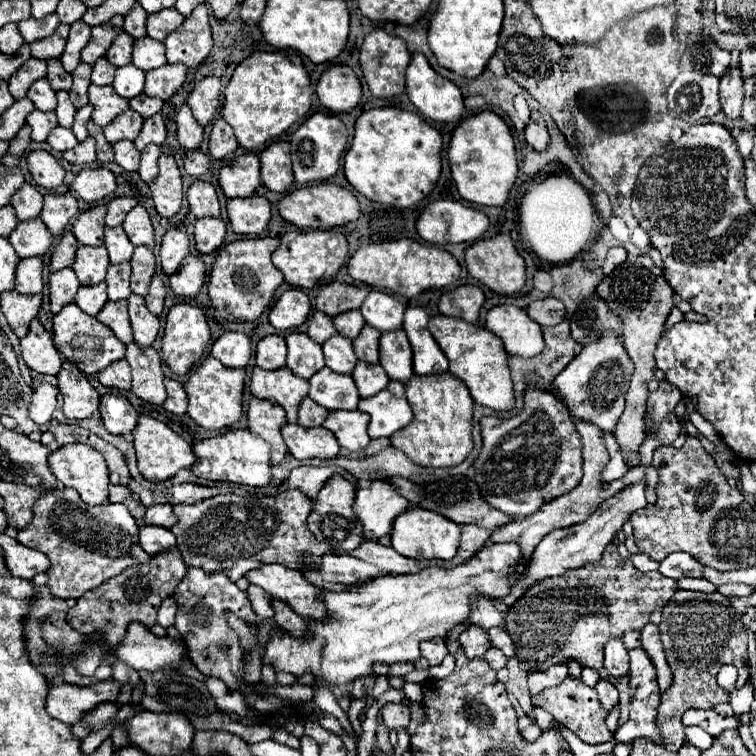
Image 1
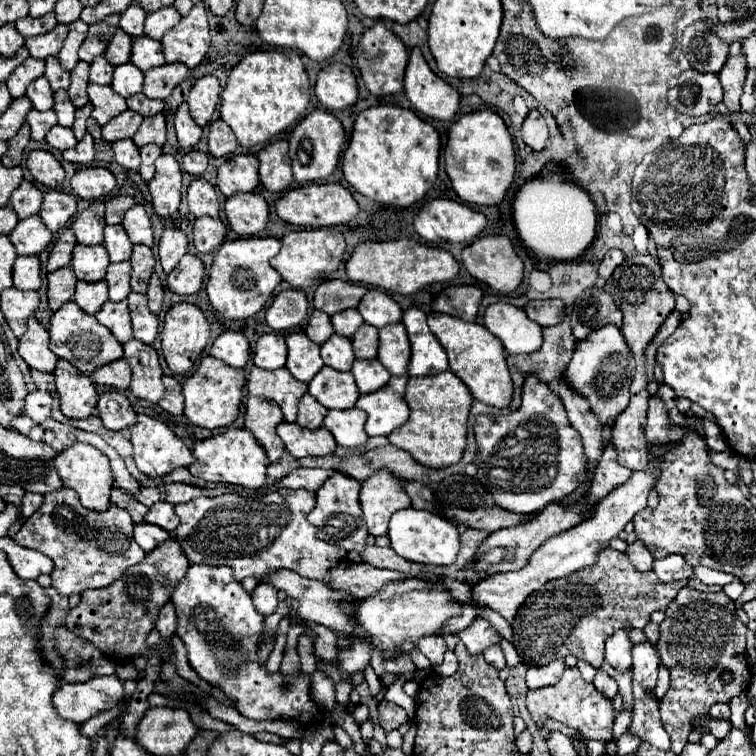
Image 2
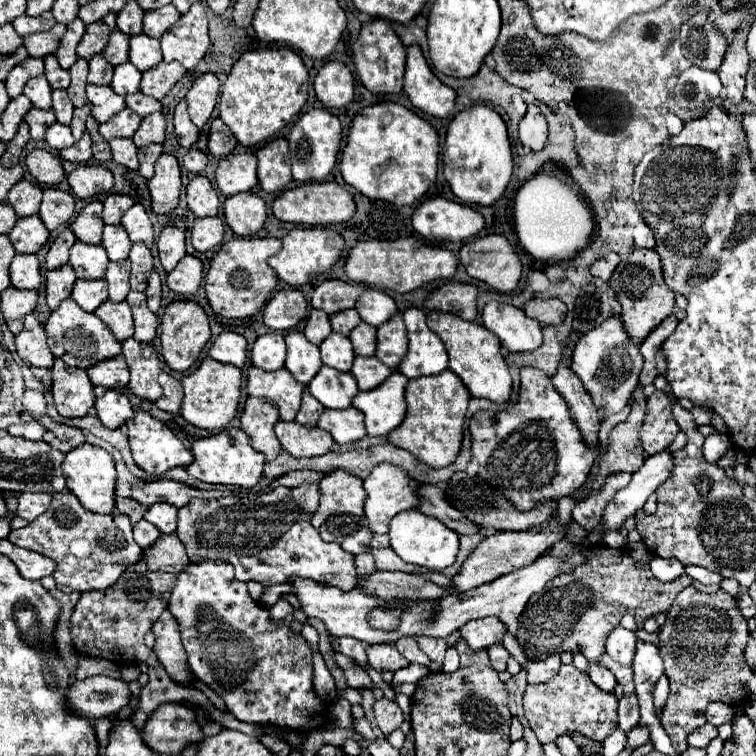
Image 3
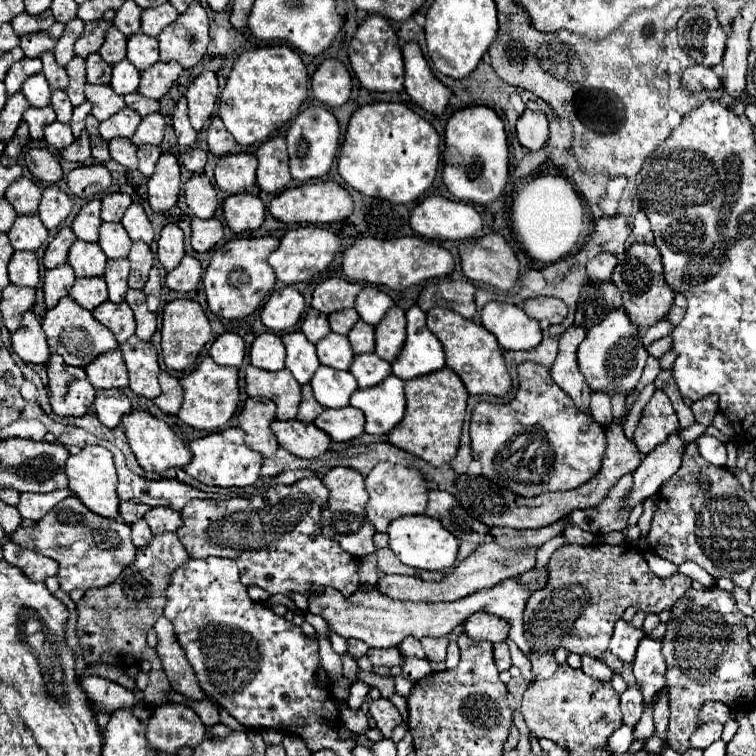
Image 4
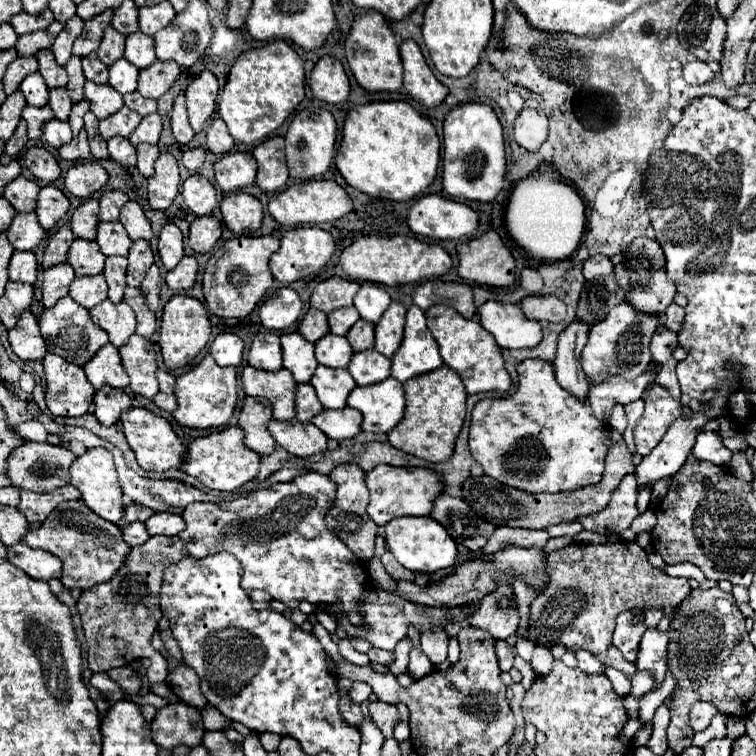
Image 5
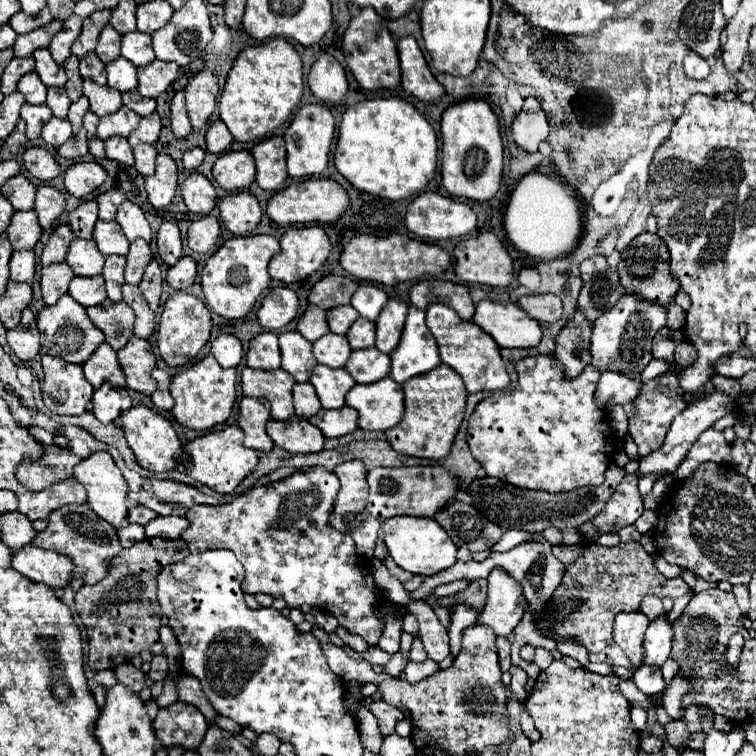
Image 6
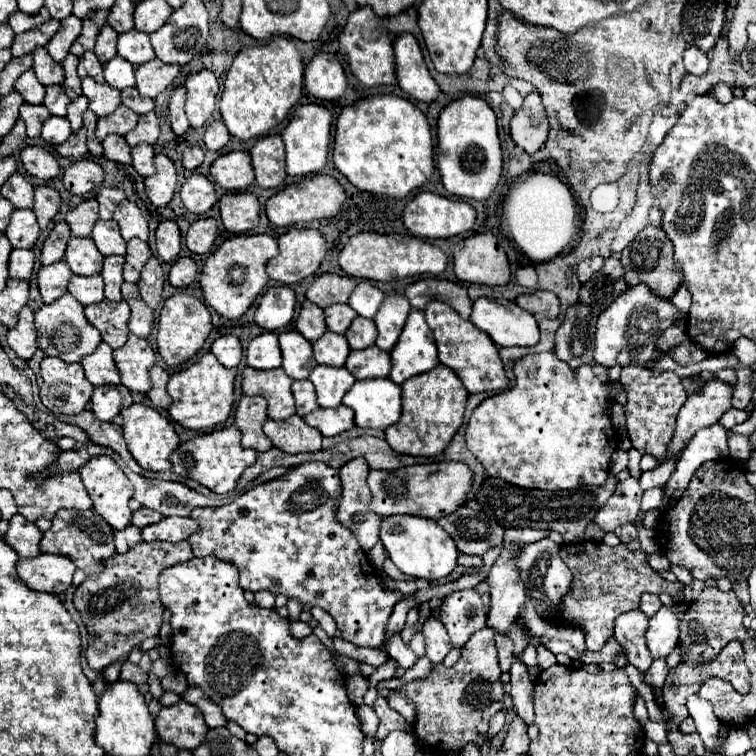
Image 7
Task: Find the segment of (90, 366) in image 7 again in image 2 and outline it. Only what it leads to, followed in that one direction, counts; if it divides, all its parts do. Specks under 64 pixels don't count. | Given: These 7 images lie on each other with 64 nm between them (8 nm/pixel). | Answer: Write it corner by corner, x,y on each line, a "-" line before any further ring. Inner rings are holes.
124,358
120,360
114,360
110,364
104,364
102,368
96,368
90,378
96,382
96,384
102,384
102,386
108,386
108,388
116,388
116,390
128,390
130,388
130,368
128,368
128,362

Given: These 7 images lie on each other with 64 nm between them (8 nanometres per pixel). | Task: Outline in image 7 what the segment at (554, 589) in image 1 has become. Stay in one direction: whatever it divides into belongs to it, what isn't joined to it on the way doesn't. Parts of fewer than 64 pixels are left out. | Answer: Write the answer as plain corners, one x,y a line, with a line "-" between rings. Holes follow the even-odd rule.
586,540
580,544
562,546
560,556
574,574
572,592
564,598
562,612
568,622
584,628
588,650
600,650
606,644
614,630
614,618
628,610
636,610
640,604
640,594
666,592
672,596
672,592
680,592
684,588
682,582
664,580
656,570
648,566
646,552
632,552
626,548
626,544
606,546
602,542

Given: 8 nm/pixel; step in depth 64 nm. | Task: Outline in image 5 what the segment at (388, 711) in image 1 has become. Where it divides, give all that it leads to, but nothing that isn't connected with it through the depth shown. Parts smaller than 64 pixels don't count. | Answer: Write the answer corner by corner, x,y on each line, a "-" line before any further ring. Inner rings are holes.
376,700
376,702
370,702
368,708
370,708
372,720
378,724
378,728
382,730
382,734
384,734
386,738
392,738
394,726
400,722
400,714
398,714
396,706
384,704
384,702

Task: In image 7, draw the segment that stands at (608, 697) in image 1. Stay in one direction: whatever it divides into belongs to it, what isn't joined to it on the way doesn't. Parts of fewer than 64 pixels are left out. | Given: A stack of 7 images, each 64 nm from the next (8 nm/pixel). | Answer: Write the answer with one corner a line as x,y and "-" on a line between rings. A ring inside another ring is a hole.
544,538
534,544
526,544
522,554
518,556
518,566
522,580
526,584
526,600
522,604
520,622
540,638
540,644
548,648
552,654
566,654
572,660
578,660
584,650
584,632
574,624
568,624
562,616
562,600
570,594
572,586
572,572
560,558
560,544
554,544
550,538
-
406,595
406,598
404,598
404,600
396,604
387,623
383,642
388,640
395,634
401,633
406,622
408,611
415,605
417,605
417,603
412,595
-
570,644
570,648
568,648

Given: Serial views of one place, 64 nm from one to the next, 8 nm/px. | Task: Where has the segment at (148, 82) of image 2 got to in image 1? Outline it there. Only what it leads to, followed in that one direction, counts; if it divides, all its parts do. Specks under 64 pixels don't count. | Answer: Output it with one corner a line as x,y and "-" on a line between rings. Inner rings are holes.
166,64
160,68
154,68
146,72
146,96
158,96
162,100
168,100
186,80
188,68
184,64

